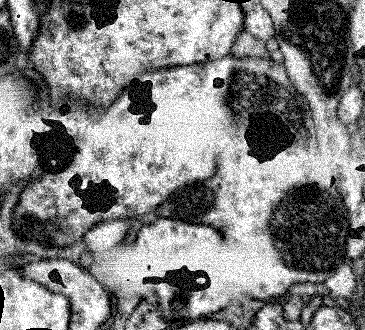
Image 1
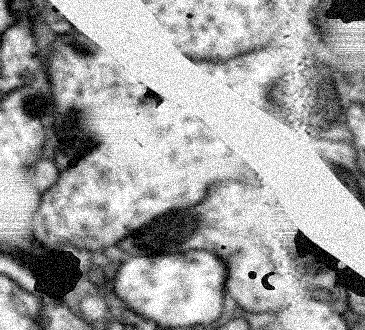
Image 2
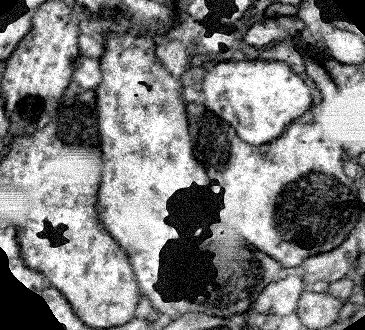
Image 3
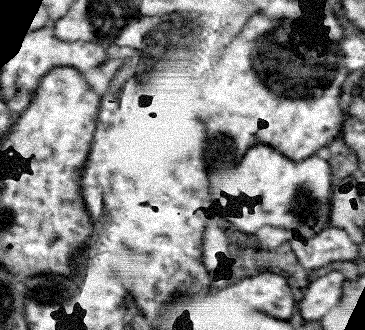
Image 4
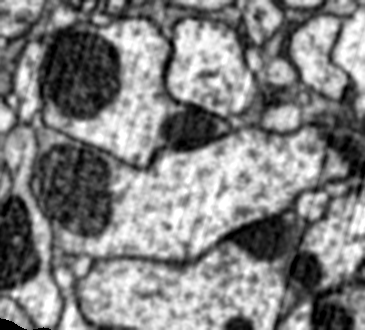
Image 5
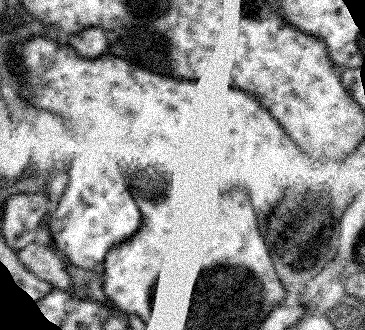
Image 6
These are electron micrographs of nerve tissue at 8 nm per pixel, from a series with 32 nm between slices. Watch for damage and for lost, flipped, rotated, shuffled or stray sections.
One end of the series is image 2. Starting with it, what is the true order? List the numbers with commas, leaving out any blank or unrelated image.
2, 3, 5, 6, 1, 4

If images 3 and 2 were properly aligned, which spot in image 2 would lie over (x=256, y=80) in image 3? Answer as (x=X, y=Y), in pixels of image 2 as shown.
(x=157, y=299)

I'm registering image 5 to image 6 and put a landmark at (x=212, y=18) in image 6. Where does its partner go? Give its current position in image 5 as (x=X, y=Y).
(x=250, y=303)

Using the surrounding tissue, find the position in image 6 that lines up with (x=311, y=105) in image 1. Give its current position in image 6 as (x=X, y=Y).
(x=336, y=251)

